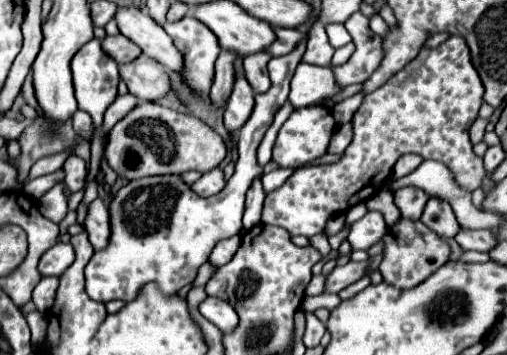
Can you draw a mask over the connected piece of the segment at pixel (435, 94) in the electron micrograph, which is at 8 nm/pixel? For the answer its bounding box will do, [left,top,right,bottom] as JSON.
[262,35,484,237]

